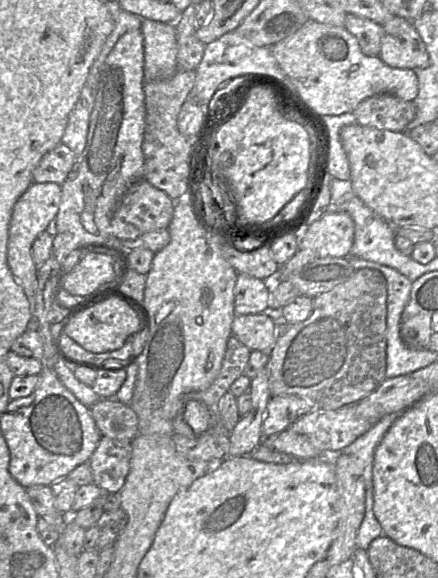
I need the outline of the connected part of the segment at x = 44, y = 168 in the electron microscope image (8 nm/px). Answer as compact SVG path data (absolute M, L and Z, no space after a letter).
M58 144L47 152L33 171L34 183L62 185L77 161L77 155L65 144Z

